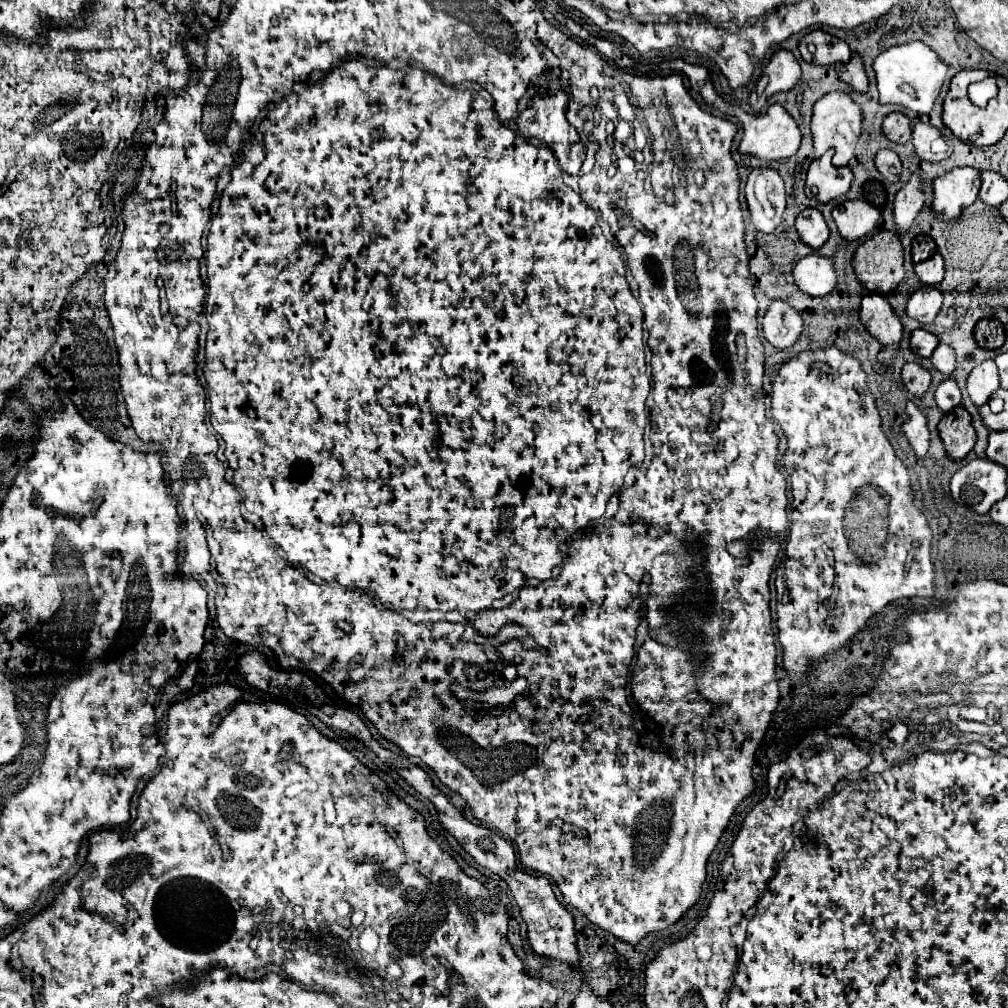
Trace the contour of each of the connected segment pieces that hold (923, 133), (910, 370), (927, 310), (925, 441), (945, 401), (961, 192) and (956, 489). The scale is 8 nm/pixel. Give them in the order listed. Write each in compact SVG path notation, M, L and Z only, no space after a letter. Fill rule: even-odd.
M917 122L913 126L913 146L915 146L915 152L919 158L927 160L927 162L939 162L945 158L945 154L937 154L931 150L931 144L941 138L941 132L927 124L927 122Z
M917 362L905 364L903 372L901 372L901 378L903 378L905 388L915 396L923 396L931 386L931 372Z
M921 286L911 294L907 302L907 314L919 320L921 324L931 324L939 314L941 304L943 304L943 292L939 288Z
M911 400L907 402L907 422L903 424L903 432L909 440L909 444L913 446L917 456L925 456L929 450L929 428L927 428L927 416L921 412L921 408L917 404L913 404Z
M953 378L943 380L935 390L935 402L939 404L939 408L943 412L949 412L955 406L959 406L961 404L961 388L959 388L959 384Z
M971 166L953 168L951 172L933 180L935 198L931 202L935 212L943 212L941 218L955 218L963 208L971 206L979 194L981 172Z
M975 458L951 478L951 494L979 514L987 514L995 502L1007 496L1007 468L987 458Z

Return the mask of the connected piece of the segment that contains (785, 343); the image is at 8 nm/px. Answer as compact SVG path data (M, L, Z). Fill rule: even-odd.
M775 298L769 304L769 310L763 318L763 334L765 338L779 350L795 344L803 328L801 314L791 308L785 300Z

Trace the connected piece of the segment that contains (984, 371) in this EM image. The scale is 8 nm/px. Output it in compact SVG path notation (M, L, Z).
M987 360L987 362L979 364L969 374L967 390L971 394L971 400L977 406L983 406L997 388L999 388L999 370L995 368L993 360Z

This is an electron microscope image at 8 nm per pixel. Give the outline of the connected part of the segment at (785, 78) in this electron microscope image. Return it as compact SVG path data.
M777 50L771 58L771 62L765 66L765 74L769 76L769 84L765 88L765 96L773 96L781 90L791 90L801 76L801 66L793 52L789 50Z

